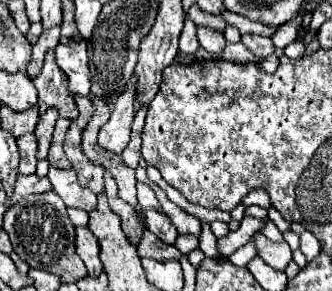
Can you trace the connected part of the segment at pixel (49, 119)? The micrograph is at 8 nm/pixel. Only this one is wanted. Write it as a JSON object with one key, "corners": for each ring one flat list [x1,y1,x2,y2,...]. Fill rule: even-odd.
{"corners":[[49,108,45,114,41,114,41,118,39,118,39,122,37,122,35,136,37,136,37,142,39,142,39,150,37,150,37,158,39,158,39,160,45,160,47,154,49,154,51,134,53,134,53,128,55,128,55,120,57,120,57,118,59,118,57,108]]}

